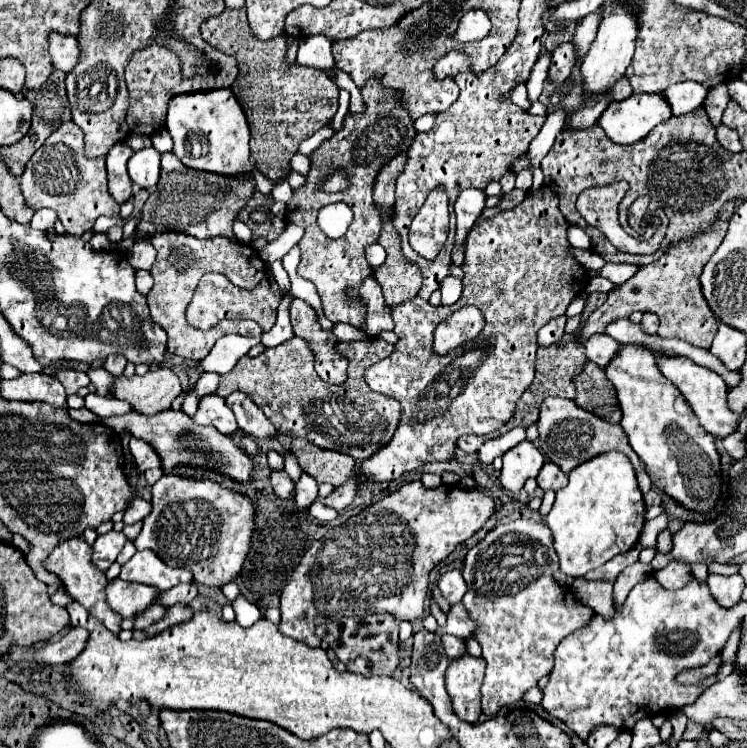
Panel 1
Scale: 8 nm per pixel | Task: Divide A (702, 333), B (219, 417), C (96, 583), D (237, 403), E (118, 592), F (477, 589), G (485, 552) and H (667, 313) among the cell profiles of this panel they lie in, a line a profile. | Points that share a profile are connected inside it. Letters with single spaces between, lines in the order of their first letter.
A H
B
C
D
E
F G

